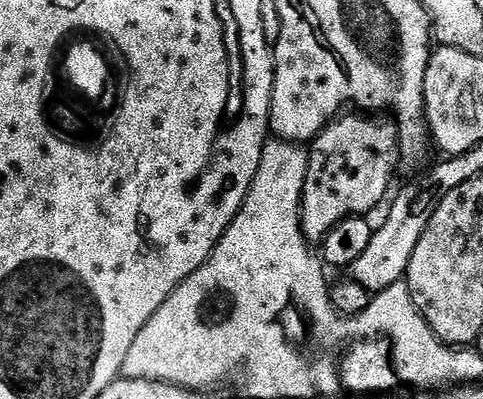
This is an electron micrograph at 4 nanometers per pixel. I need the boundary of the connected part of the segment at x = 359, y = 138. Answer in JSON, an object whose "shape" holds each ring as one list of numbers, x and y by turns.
{"shape":[[344,112,333,118,328,127,317,138,312,139,308,150,306,184,302,188,300,201,300,227,304,238,310,244,323,242,324,237,342,220,353,216,371,215,371,210,384,197,389,197,388,185,391,184,392,173,402,157,400,135,391,121,379,122,376,118,379,117,369,116,364,112]]}

